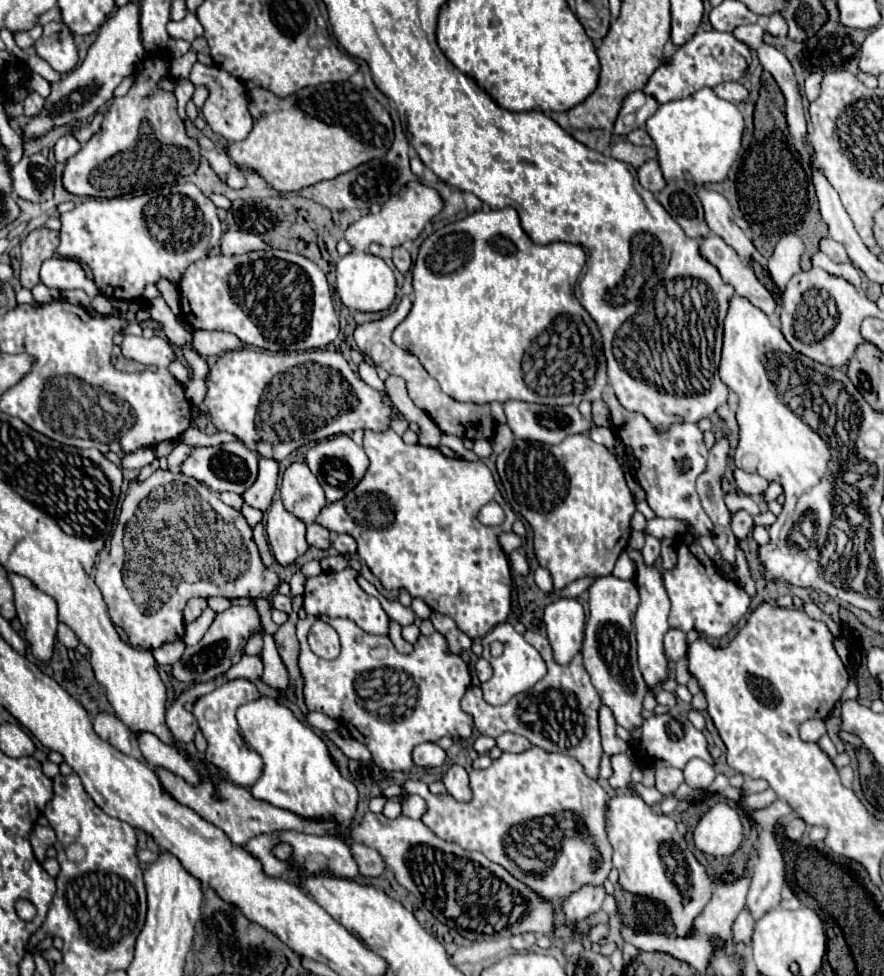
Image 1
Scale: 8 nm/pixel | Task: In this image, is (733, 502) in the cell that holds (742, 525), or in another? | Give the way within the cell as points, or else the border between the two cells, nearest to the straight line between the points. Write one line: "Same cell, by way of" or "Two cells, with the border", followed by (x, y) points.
Two cells, with the border (732, 514), (737, 514), (740, 510), (745, 510), (753, 518)

